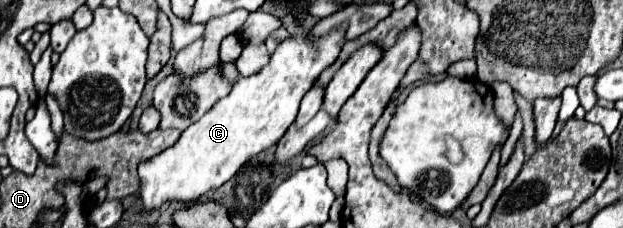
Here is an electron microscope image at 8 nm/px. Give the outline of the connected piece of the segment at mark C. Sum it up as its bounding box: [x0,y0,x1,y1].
[138,28,344,212]

